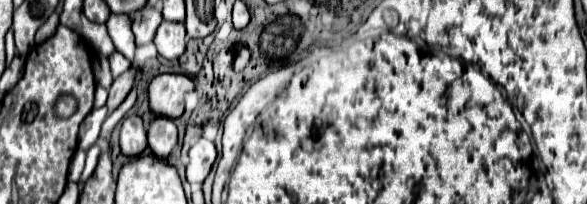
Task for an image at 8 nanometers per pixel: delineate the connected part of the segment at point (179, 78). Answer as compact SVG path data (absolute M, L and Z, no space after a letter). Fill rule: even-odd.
M164 73L156 75L148 87L150 111L154 115L164 115L168 119L176 119L184 113L184 93L192 89L192 79L186 75Z

